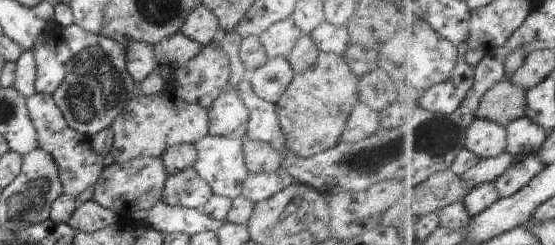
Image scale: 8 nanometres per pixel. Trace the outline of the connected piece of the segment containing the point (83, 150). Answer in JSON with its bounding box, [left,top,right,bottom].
[26,92,104,204]

